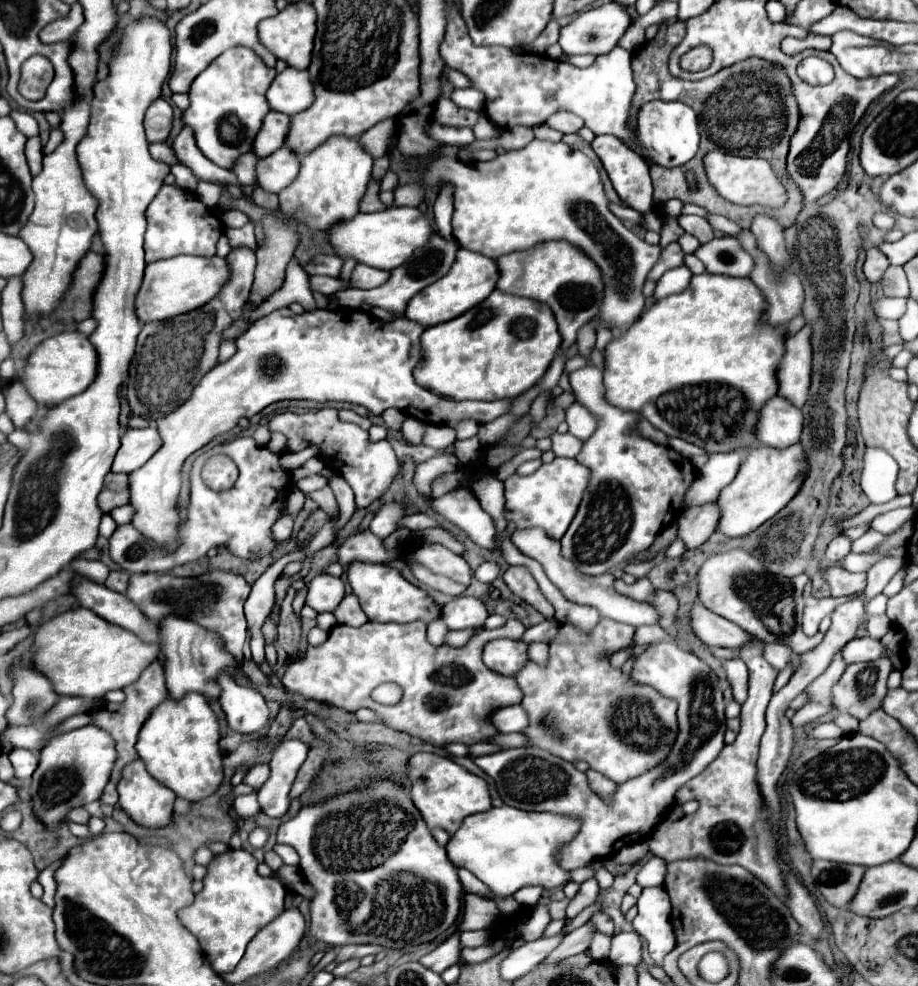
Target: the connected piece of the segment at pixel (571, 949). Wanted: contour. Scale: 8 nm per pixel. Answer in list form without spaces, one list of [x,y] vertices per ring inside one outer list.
[[[586,922],[584,926],[580,926],[580,928],[572,930],[570,934],[566,934],[562,944],[546,958],[546,964],[558,962],[562,958],[568,958],[568,956],[574,956],[574,954],[580,954],[580,952],[586,952],[588,946],[590,946],[594,930],[596,930],[596,926],[592,922]]]

